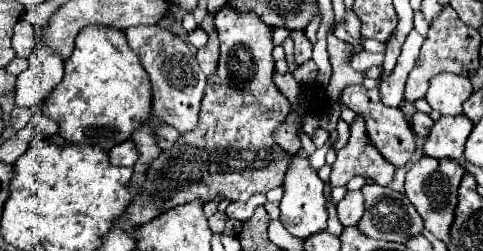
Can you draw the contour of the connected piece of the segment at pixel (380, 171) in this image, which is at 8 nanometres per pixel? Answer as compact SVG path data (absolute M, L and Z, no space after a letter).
M357 116L355 122L350 125L349 142L337 152L337 160L331 166L331 186L345 186L353 176L365 176L365 178L371 178L375 184L387 186L393 180L393 172L395 172L395 168L369 142L361 116Z

